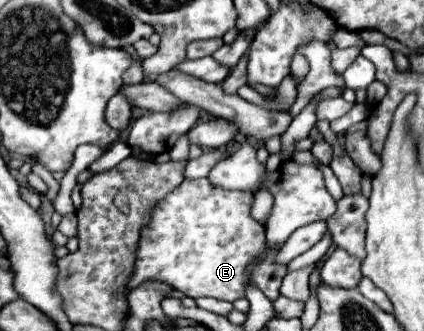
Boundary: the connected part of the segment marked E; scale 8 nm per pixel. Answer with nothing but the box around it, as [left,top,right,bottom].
[128,179,286,301]

